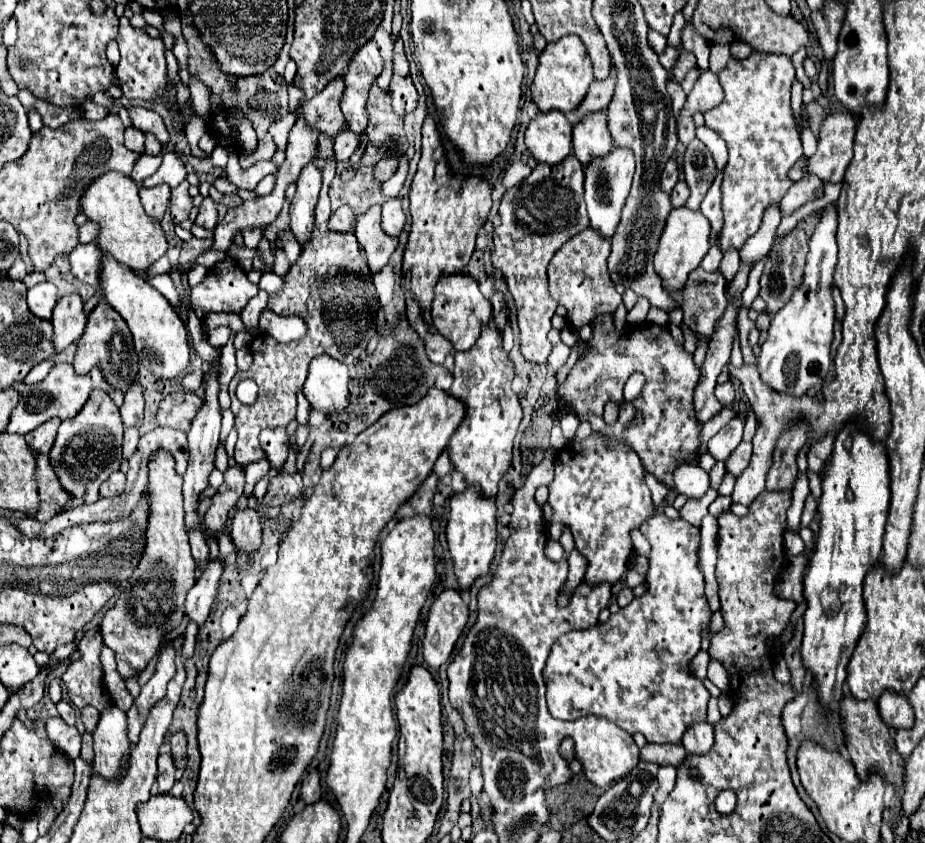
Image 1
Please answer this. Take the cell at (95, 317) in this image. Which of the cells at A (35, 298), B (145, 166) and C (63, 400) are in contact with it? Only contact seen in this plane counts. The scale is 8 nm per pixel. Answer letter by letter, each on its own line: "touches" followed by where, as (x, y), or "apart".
A: apart
B: apart
C: touches (100, 374)

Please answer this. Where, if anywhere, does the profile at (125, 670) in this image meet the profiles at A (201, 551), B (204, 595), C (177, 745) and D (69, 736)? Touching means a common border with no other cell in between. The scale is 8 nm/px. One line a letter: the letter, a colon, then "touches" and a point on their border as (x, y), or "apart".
A: touches (190, 549)
B: touches (185, 598)
C: apart
D: apart

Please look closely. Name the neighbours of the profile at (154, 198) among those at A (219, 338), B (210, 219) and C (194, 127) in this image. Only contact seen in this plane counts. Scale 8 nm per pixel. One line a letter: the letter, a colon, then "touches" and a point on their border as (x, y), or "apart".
A: apart
B: apart
C: apart

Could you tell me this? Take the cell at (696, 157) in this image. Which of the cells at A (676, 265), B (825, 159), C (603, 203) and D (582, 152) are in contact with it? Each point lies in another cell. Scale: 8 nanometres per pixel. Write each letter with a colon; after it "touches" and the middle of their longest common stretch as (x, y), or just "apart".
A: touches (691, 208)
B: apart
C: apart
D: apart

